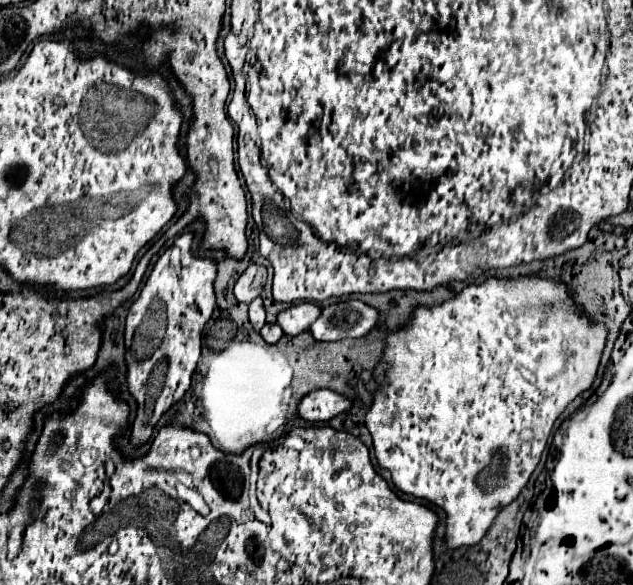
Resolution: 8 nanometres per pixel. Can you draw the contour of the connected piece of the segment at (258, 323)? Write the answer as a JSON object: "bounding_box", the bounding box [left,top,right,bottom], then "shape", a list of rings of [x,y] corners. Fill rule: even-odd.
{"bounding_box":[249,297,265,331],"shape":[[[257,297],[257,299],[249,305],[249,321],[251,321],[251,325],[253,325],[255,331],[259,331],[259,329],[265,325],[265,307],[263,307],[261,297]]]}

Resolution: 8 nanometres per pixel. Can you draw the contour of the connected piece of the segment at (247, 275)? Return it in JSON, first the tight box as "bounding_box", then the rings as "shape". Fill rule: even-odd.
{"bounding_box":[233,265,267,303],"shape":[[[249,265],[233,287],[235,299],[241,303],[251,303],[261,293],[265,281],[267,281],[267,269],[259,265]]]}

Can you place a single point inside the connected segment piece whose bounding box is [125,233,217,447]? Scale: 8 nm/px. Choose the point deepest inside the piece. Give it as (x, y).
(165, 323)

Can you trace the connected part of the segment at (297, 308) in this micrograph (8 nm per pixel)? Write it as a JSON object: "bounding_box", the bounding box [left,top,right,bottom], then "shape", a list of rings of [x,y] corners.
{"bounding_box":[277,303,321,335],"shape":[[[297,303],[277,315],[277,325],[285,335],[299,335],[319,317],[321,309],[315,303]]]}

